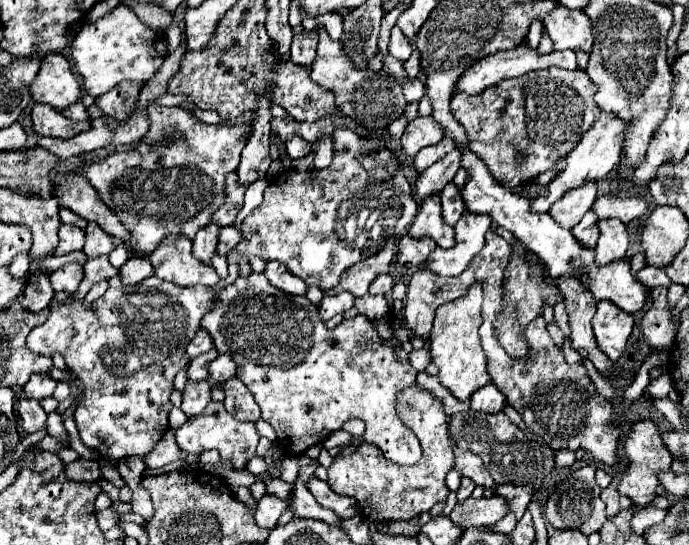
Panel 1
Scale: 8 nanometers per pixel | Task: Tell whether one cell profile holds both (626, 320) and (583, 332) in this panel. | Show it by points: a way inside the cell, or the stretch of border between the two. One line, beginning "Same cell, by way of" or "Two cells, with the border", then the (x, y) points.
Two cells, with the border (598, 302), (596, 313), (592, 320), (593, 331), (598, 346), (603, 350), (603, 353), (607, 355), (607, 357), (614, 363)

